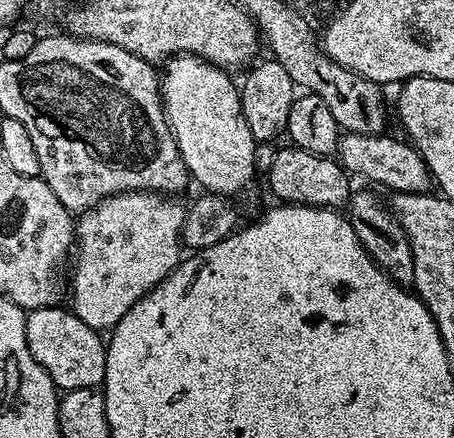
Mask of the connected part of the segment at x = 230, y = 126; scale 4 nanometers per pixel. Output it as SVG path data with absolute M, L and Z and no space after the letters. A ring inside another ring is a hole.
M177 55L167 62L166 68L168 70L162 73L160 82L160 100L164 103L164 117L182 155L182 163L186 163L189 178L195 184L197 181L202 187L200 189L209 194L231 198L232 193L242 192L251 183L252 177L257 176L254 161L257 141L250 135L250 127L246 127L246 115L242 115L237 82L232 82L225 70L201 57Z

